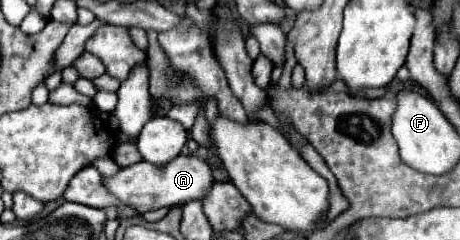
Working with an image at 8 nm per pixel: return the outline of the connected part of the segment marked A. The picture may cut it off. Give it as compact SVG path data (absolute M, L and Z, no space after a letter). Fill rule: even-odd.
M179 155L165 165L165 169L153 167L147 161L133 163L129 167L121 167L113 177L103 177L103 185L111 195L115 195L125 205L133 207L139 213L161 209L161 207L175 207L185 205L195 199L203 199L207 189L213 185L209 165L195 157L195 155Z

